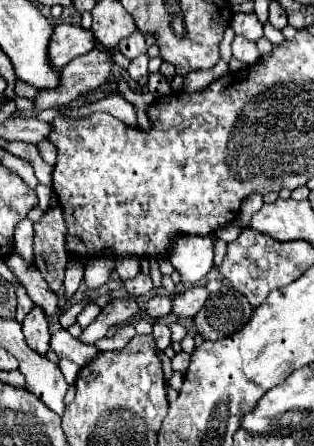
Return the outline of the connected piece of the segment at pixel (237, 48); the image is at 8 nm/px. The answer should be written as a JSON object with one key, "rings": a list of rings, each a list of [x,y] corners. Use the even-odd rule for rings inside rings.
{"rings":[[[235,35],[231,49],[233,49],[233,57],[239,59],[239,61],[243,61],[243,63],[247,63],[247,65],[251,65],[251,63],[255,63],[259,59],[257,45],[249,43],[247,39],[241,39],[239,35]]]}

